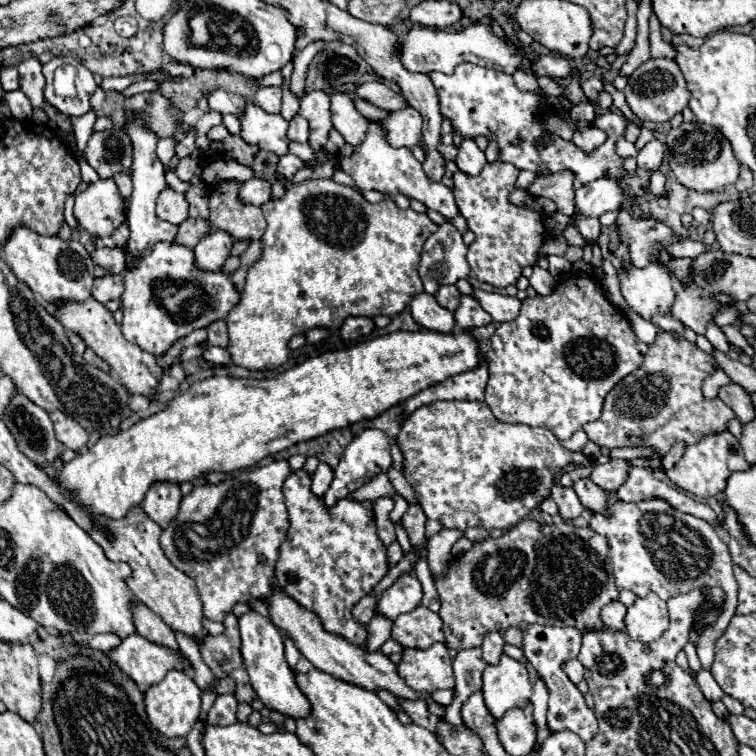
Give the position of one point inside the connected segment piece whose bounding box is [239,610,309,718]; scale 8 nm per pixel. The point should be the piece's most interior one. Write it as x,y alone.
261,643

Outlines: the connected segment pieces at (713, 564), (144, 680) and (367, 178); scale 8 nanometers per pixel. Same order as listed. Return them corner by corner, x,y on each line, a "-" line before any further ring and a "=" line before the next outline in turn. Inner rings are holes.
649,498
641,502
611,502
605,514
593,514
589,526
607,536
609,560
615,572
617,588
631,590
637,596
655,592
661,600
691,592
701,586
721,586
727,592
731,610
723,610
723,620
715,622
697,642
697,654
703,668
711,668
715,640
729,626
737,608
737,582
733,578
733,562
727,544
717,536
715,528
701,518
675,510
663,498
=
139,634
127,636
121,646
111,650
111,660
129,674
141,690
161,682
169,670
191,670
191,662
181,650
153,644
=
369,122
365,140
359,146
349,146
349,148
351,148
349,152
347,152
347,146
341,152
339,168
355,180
357,188
377,190
377,192
383,192
383,194
389,194
389,196
403,194
407,198
415,198
415,200
423,202
427,208
441,212
447,220
451,220
455,214
459,214
453,190
447,188
443,182
431,180
423,172
421,162
411,154
409,148
393,148
387,142
387,130
383,128
381,122

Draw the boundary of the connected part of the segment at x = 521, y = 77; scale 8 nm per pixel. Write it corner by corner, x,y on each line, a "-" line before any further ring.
525,64
525,68
519,68
519,70
513,74
513,80
515,80
515,84
517,84
519,90
541,94
541,86
539,86
537,78
527,70
527,64

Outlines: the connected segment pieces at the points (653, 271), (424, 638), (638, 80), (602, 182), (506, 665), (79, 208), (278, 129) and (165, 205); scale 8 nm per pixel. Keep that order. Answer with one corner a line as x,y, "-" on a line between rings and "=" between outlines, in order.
651,262
645,268
627,266
617,270
621,294
627,306
649,320
653,314
667,314
673,304
675,292
671,276
663,264
=
417,606
393,620
393,638
403,648
429,648
435,642
443,642
441,618
425,606
=
651,58
645,64
641,64
629,76
627,88
623,92
633,114
641,120
651,120
651,122
669,122
675,114
687,108
691,98
679,66
675,64
675,60
667,60
667,58
=
603,174
597,180
583,184
575,190
575,208
585,216
601,216
605,212
613,212
625,204
623,188
615,176
=
507,654
501,656
499,664
483,670
483,696
489,712
497,718
509,708
521,708
531,698
531,682
527,666
=
97,180
75,196
73,216
91,236
109,236
125,220
125,202
113,180
=
245,102
241,120
241,138
247,144
257,144
263,150
285,154
287,152
287,122
279,114
269,114
255,102
=
165,188
165,192
161,192
161,196
157,198
157,216
169,224
179,226
189,214
187,214
187,202
183,198
183,194
177,194
169,188

